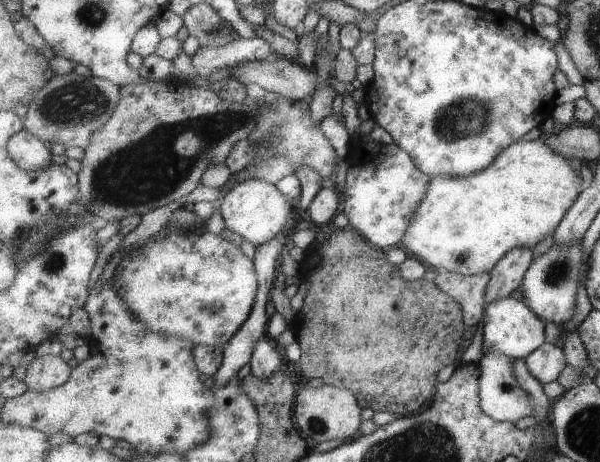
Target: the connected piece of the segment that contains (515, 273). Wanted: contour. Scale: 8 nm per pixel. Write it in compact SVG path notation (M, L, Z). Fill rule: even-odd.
M516 247L506 255L505 259L492 271L492 281L488 289L488 304L502 297L511 297L512 293L526 280L536 255L534 247Z

